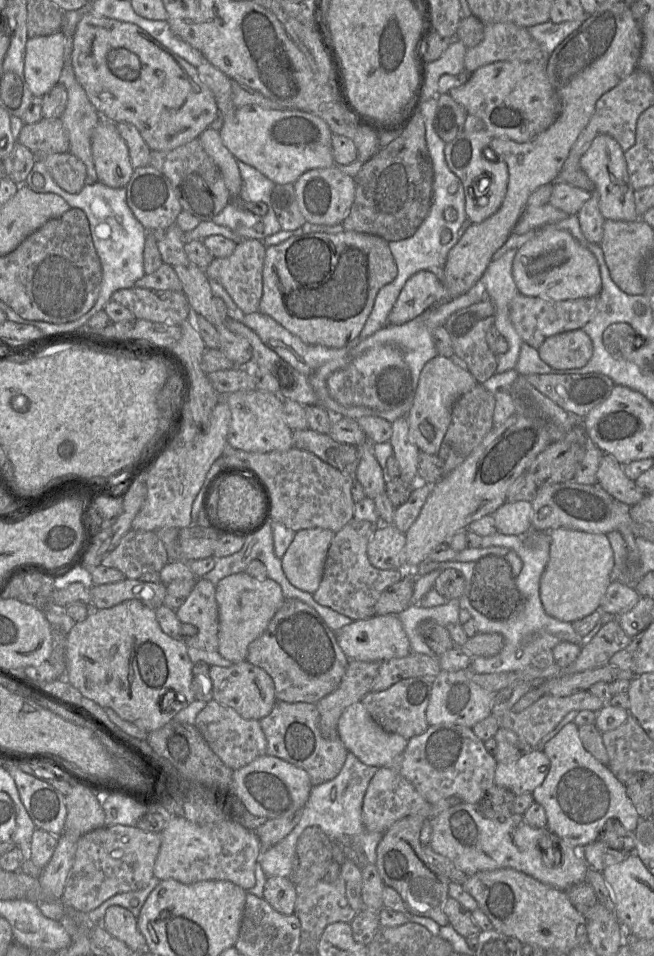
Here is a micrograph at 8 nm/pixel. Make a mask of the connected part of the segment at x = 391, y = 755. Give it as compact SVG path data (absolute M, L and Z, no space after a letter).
M361 701L351 704L343 711L337 724L337 735L346 749L362 763L379 768L389 766L392 760L405 750L408 743L403 736L381 728Z

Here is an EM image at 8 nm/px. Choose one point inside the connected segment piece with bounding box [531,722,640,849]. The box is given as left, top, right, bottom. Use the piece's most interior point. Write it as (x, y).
(580, 794)

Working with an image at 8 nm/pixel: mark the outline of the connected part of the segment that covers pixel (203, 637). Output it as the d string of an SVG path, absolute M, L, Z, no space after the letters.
M204 577L196 579L194 588L175 614L181 623L197 628L195 636L184 638L187 648L218 652L218 605L215 585Z

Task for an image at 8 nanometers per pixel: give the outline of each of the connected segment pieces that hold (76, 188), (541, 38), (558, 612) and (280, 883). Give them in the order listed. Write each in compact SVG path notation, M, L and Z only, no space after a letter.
M70 152L37 156L57 185L64 191L77 194L85 186L88 176L84 163Z
M549 20L527 29L543 51L547 55L551 55L559 44L581 26L582 22L583 21L572 20L555 24Z
M566 528L550 531L549 560L540 578L540 599L547 615L573 623L599 610L612 581L614 555L606 534Z
M271 876L265 882L263 898L277 912L284 915L293 915L297 888L290 878Z

